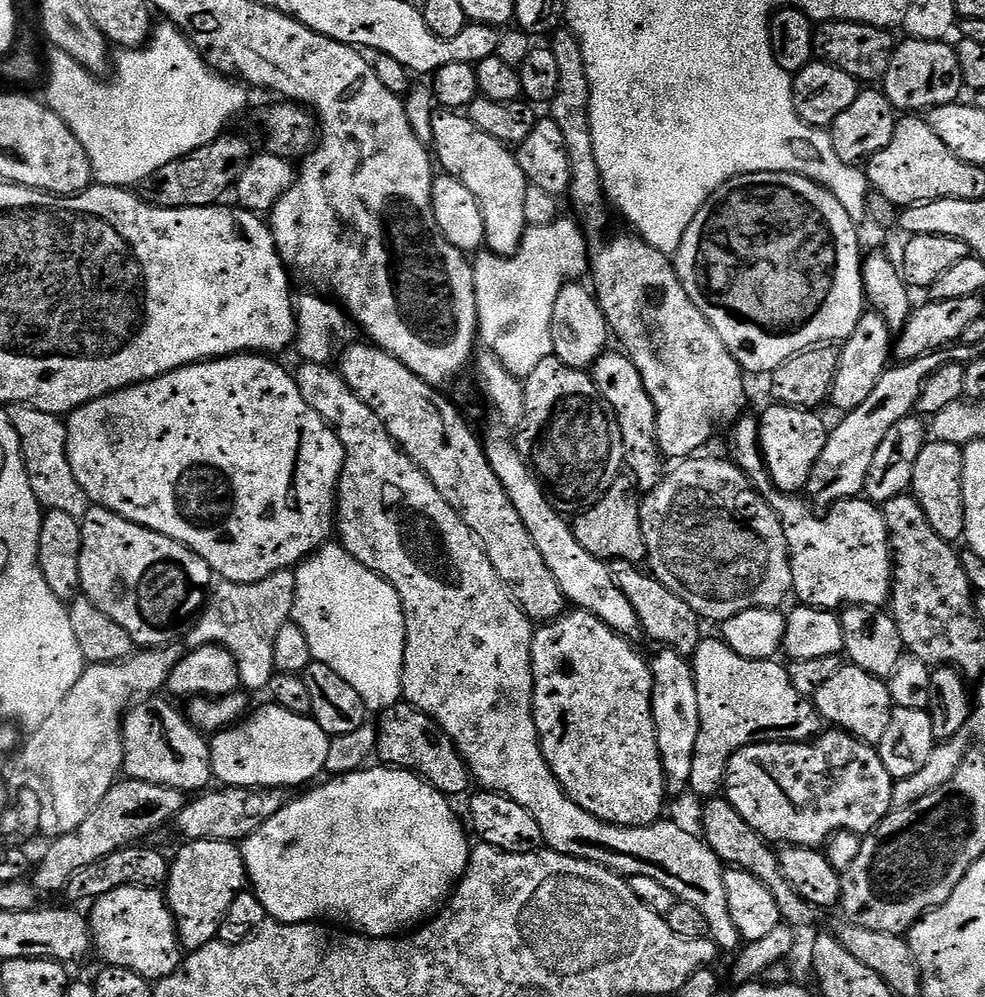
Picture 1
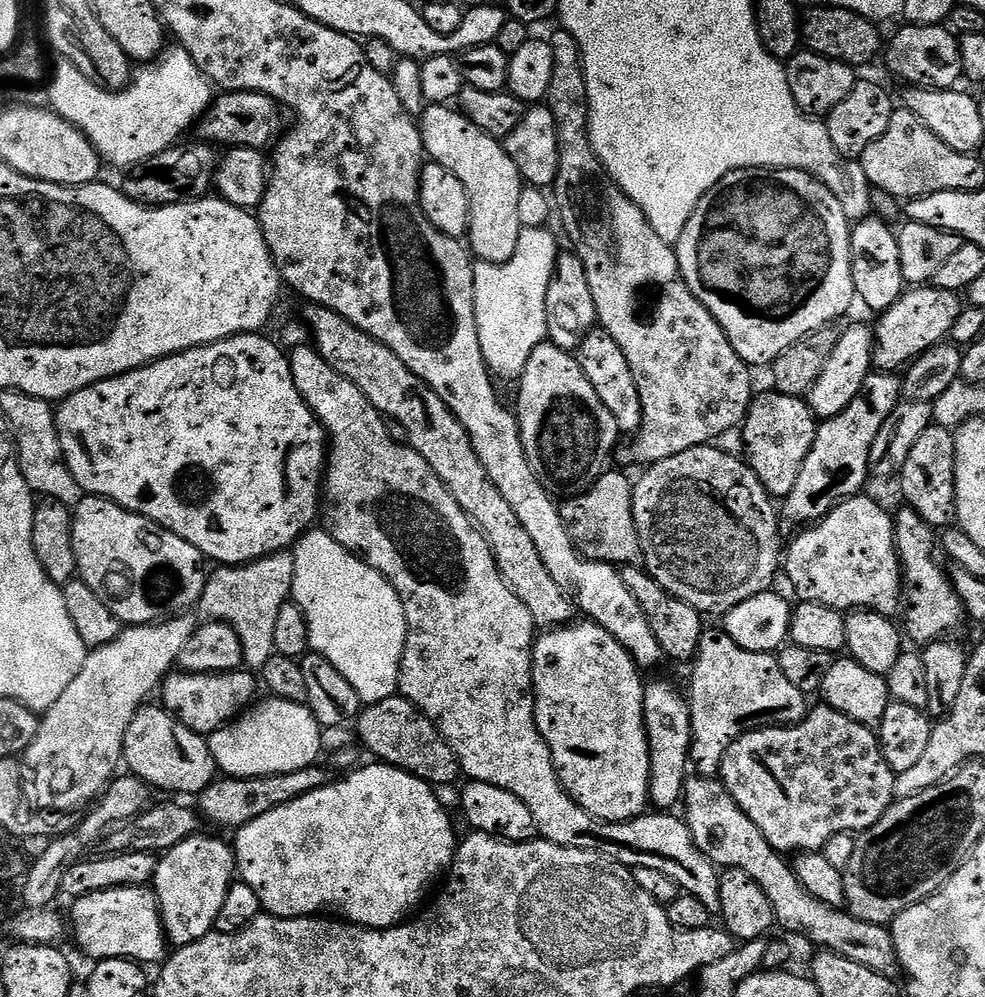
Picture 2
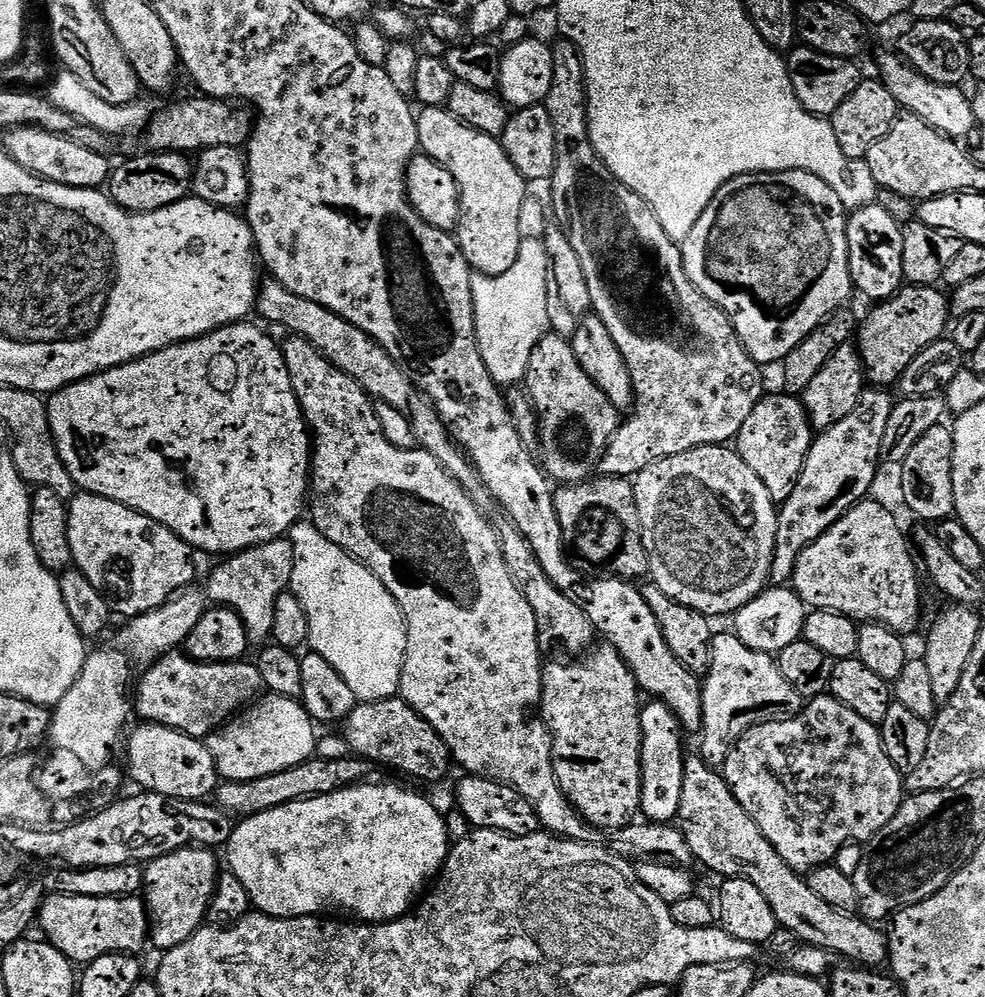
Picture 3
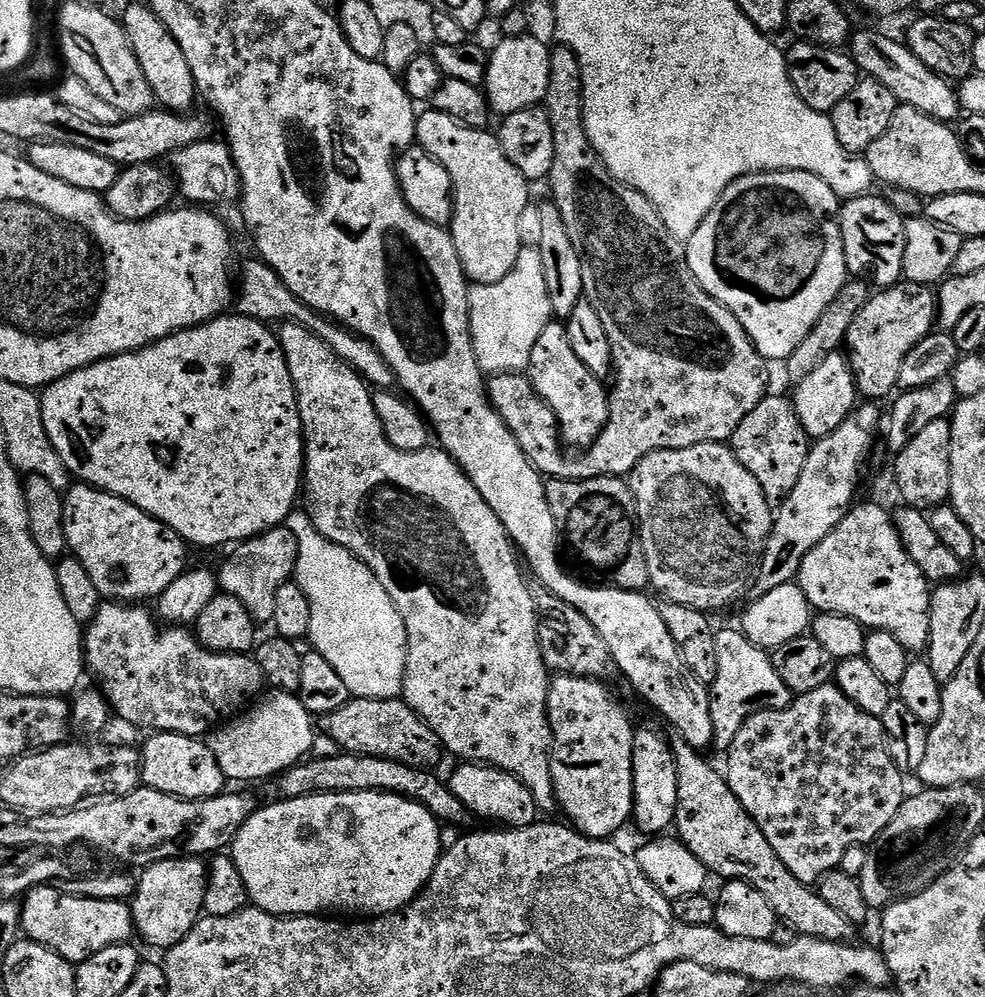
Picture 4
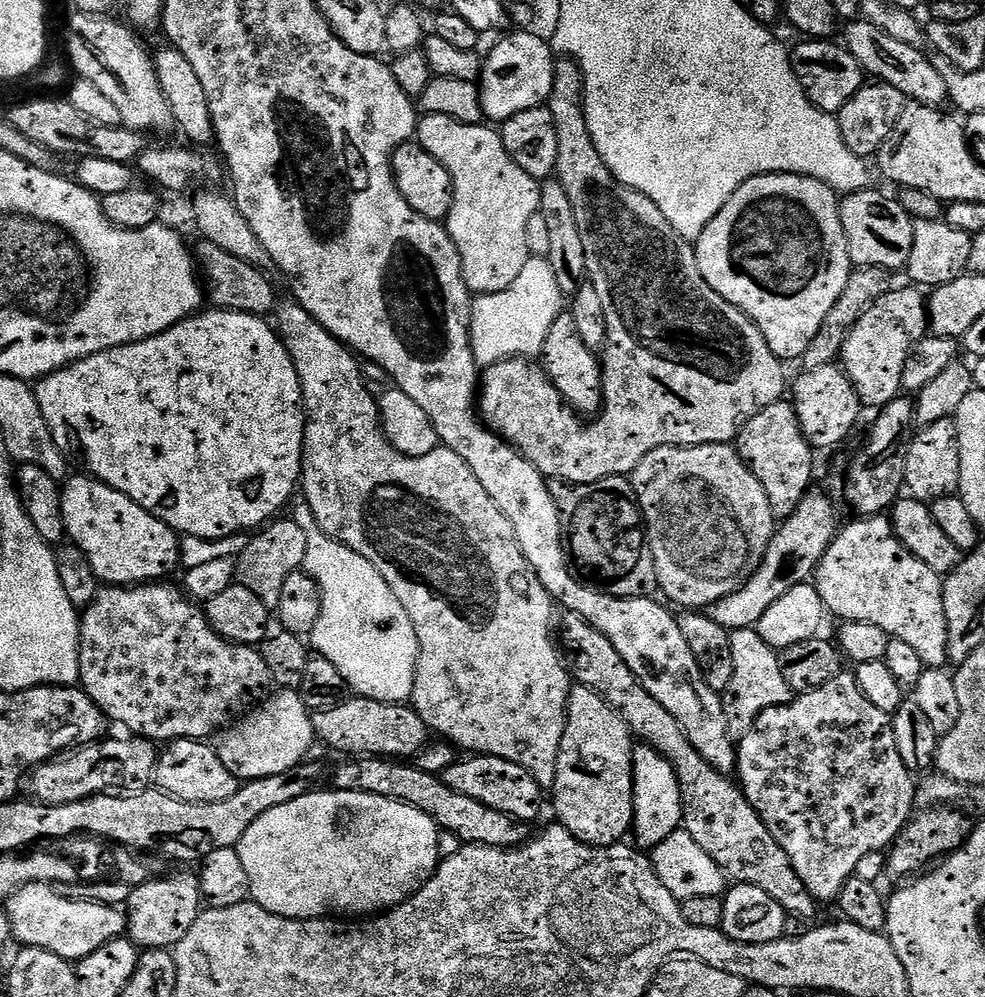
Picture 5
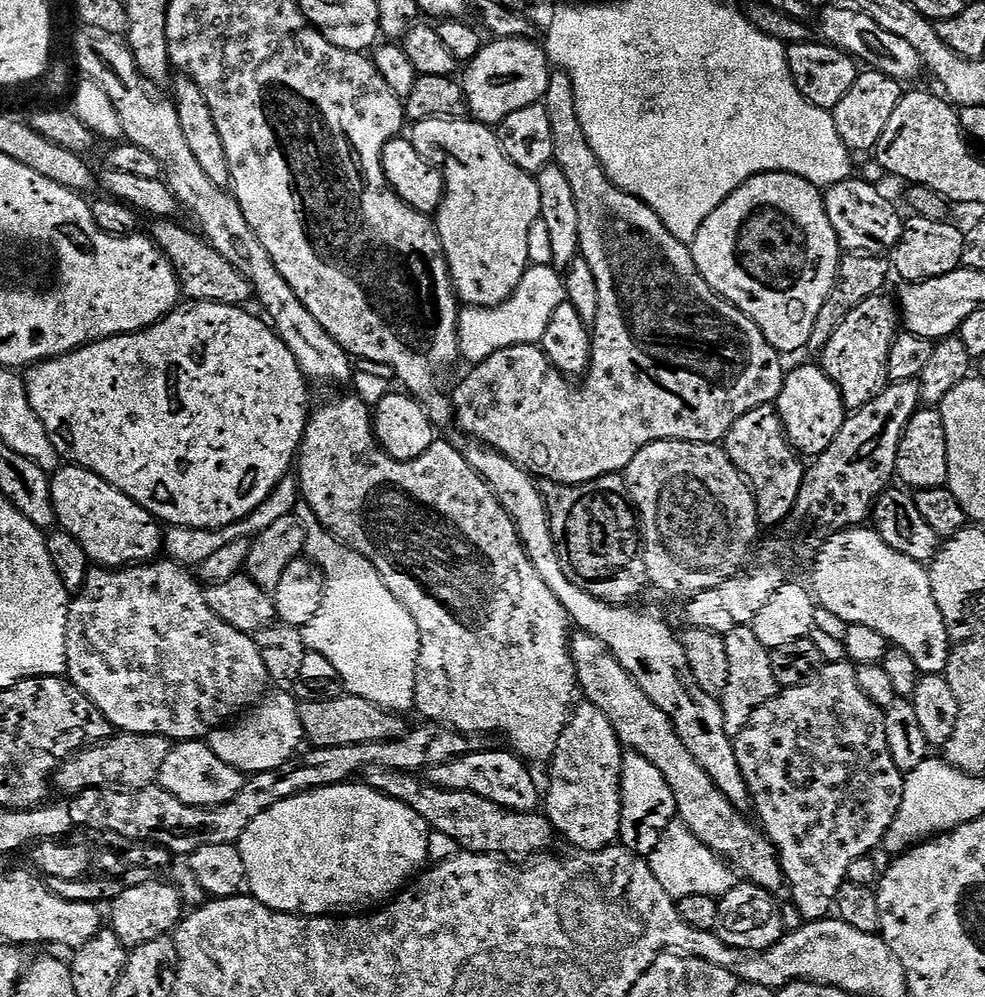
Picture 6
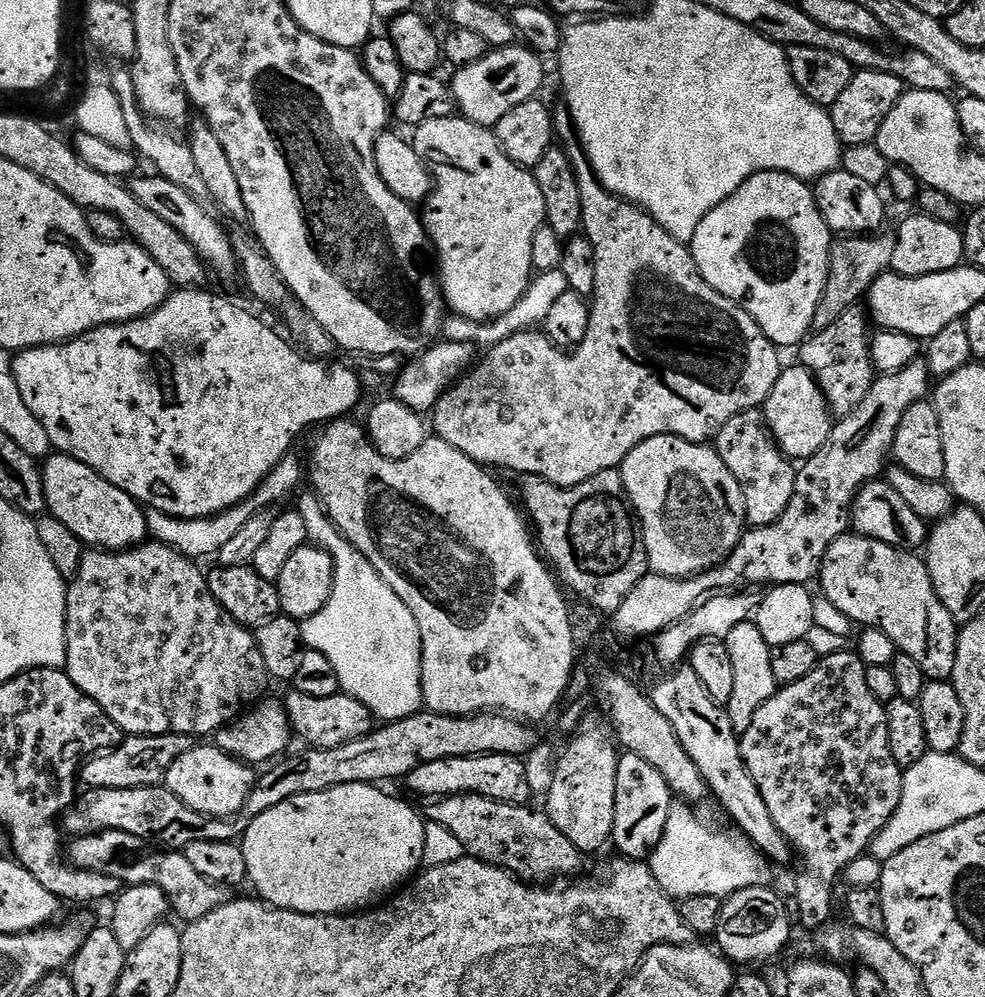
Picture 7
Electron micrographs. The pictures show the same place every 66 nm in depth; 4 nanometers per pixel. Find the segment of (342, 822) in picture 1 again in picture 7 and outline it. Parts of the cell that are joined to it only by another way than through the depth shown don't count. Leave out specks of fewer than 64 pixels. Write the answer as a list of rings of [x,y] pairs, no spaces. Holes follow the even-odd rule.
[[[343,784],[337,788],[322,790],[314,794],[295,796],[278,806],[274,806],[274,810],[266,810],[266,814],[255,816],[248,823],[248,829],[244,831],[242,837],[248,880],[250,884],[256,887],[255,895],[273,908],[285,908],[291,912],[301,912],[311,916],[338,916],[341,914],[356,914],[361,910],[371,909],[377,902],[383,901],[389,894],[395,893],[401,886],[407,885],[421,871],[424,864],[426,820],[417,809],[416,813],[406,801],[399,800],[398,797],[391,796],[390,793],[383,792],[382,789],[383,787],[375,784]]]

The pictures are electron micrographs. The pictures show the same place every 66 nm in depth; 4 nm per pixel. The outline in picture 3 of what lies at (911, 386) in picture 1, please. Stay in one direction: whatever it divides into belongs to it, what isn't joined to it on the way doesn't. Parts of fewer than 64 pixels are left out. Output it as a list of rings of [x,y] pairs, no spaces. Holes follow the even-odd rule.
[[[876,386],[861,392],[854,410],[850,410],[842,422],[823,429],[813,439],[798,486],[794,486],[794,494],[790,494],[790,498],[778,508],[778,534],[770,577],[773,585],[787,585],[802,550],[822,538],[834,522],[871,493],[868,491],[876,480],[876,464],[881,463],[880,447],[886,435],[886,422],[890,422],[894,407],[894,400],[884,392],[887,391]]]

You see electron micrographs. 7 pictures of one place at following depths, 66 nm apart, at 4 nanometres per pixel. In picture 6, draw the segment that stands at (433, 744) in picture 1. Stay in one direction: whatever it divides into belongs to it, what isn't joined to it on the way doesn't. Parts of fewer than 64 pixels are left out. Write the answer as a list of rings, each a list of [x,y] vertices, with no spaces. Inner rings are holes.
[[[345,694],[329,700],[304,700],[300,704],[300,721],[305,741],[313,748],[358,746],[402,738],[409,731],[405,717],[398,712],[388,712],[366,698]]]

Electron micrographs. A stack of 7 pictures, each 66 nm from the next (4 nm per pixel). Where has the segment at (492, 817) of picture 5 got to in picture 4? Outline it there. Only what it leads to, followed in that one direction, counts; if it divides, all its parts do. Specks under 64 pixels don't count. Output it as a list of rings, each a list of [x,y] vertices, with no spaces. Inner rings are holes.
[[[341,751],[340,756],[320,756],[317,760],[303,762],[280,773],[276,784],[276,796],[281,800],[293,800],[303,796],[315,796],[317,792],[391,792],[394,796],[405,796],[420,804],[444,824],[463,825],[466,809],[449,790],[443,779],[439,780],[435,771],[427,768],[412,768],[390,758],[374,758],[353,752]]]

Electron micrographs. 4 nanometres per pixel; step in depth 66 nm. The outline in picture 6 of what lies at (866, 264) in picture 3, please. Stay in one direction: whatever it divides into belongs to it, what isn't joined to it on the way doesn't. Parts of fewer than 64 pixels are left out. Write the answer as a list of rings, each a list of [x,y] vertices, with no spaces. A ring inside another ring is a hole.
[[[853,178],[838,182],[834,187],[824,192],[824,205],[826,214],[830,218],[830,226],[840,239],[841,249],[852,254],[863,254],[865,256],[884,256],[891,253],[896,245],[900,243],[904,233],[904,220],[896,213],[896,208],[880,193],[881,189],[875,184],[869,184],[863,178]]]

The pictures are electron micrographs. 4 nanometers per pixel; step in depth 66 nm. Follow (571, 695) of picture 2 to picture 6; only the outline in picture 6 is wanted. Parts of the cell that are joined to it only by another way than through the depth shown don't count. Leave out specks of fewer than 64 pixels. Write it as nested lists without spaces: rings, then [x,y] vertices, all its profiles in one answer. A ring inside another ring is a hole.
[[[580,702],[571,709],[568,725],[564,728],[562,738],[558,738],[556,753],[552,755],[552,781],[546,784],[546,795],[542,800],[542,808],[552,823],[553,829],[560,832],[573,844],[573,849],[581,852],[601,852],[604,848],[613,847],[620,839],[620,771],[624,761],[625,749],[618,734],[614,734],[614,726],[610,726],[610,718],[598,710],[598,706]]]

